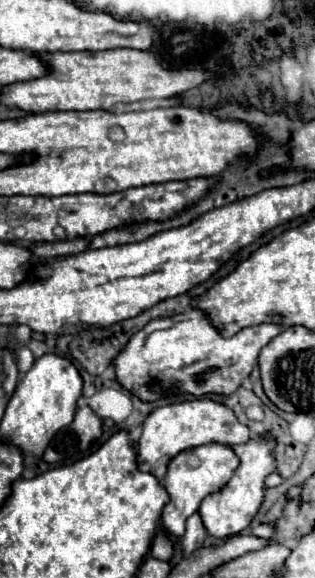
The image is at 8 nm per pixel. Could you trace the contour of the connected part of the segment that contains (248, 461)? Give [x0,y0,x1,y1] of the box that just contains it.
[198,438,276,538]

